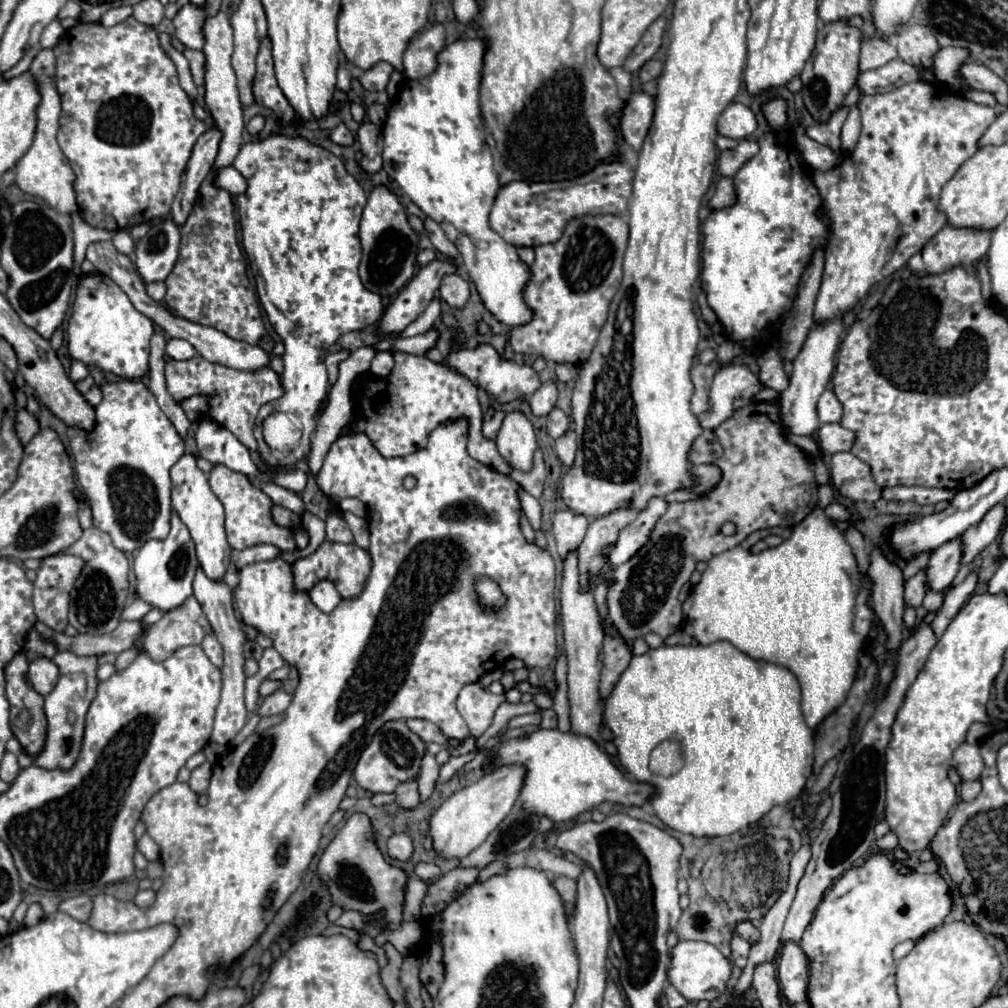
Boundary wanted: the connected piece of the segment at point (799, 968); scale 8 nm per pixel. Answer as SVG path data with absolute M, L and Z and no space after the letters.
M785 944L777 962L777 978L789 1006L807 998L807 958L799 944Z

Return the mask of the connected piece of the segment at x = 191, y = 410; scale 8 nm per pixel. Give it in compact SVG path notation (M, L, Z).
M191 396L189 400L183 400L181 406L191 420L199 420L207 414L207 400L203 396Z

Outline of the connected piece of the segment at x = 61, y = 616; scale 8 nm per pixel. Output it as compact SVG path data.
M51 554L41 560L37 578L32 582L33 591L33 608L34 614L45 626L49 626L55 632L63 632L67 626L67 604L69 604L69 590L73 588L77 580L77 572L81 572L81 558L71 556L71 554Z

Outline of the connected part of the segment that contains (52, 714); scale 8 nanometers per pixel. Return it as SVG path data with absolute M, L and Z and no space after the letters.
M57 652L53 662L61 670L61 678L57 686L53 688L51 694L45 696L45 716L47 716L47 736L45 736L45 746L35 756L35 764L39 768L47 770L69 770L75 766L81 744L83 744L83 734L85 734L85 714L89 710L89 704L93 702L93 696L97 694L97 656L75 656L73 652Z

